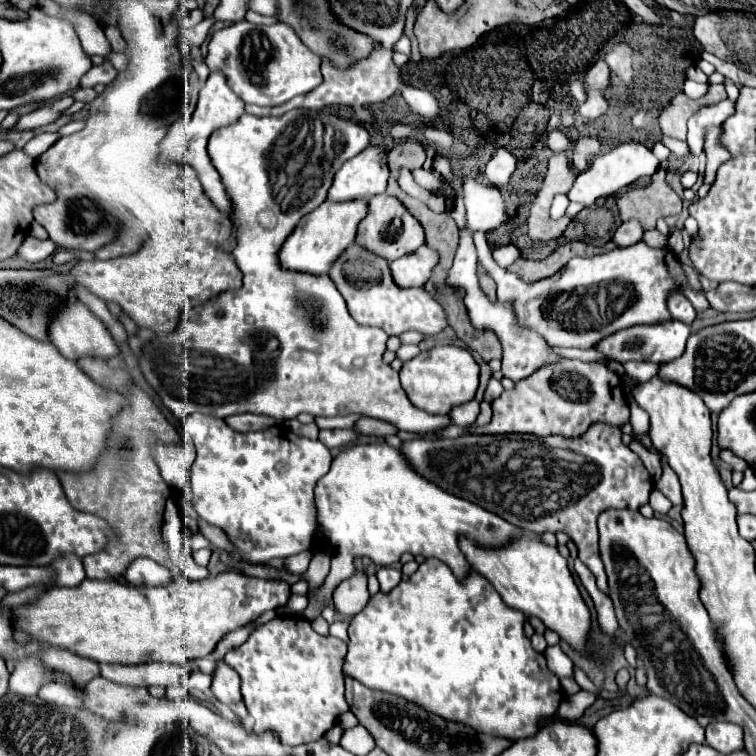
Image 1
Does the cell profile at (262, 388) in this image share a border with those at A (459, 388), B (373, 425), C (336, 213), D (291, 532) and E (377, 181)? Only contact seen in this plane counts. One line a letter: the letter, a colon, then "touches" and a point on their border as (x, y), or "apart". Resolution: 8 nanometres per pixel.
A: touches (415, 404)
B: touches (382, 420)
C: touches (289, 236)
D: touches (206, 414)
E: touches (341, 168)

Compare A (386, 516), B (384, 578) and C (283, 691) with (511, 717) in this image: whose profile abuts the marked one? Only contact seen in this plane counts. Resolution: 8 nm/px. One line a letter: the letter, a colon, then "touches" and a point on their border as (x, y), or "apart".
A: touches (449, 567)
B: touches (391, 588)
C: touches (343, 658)

